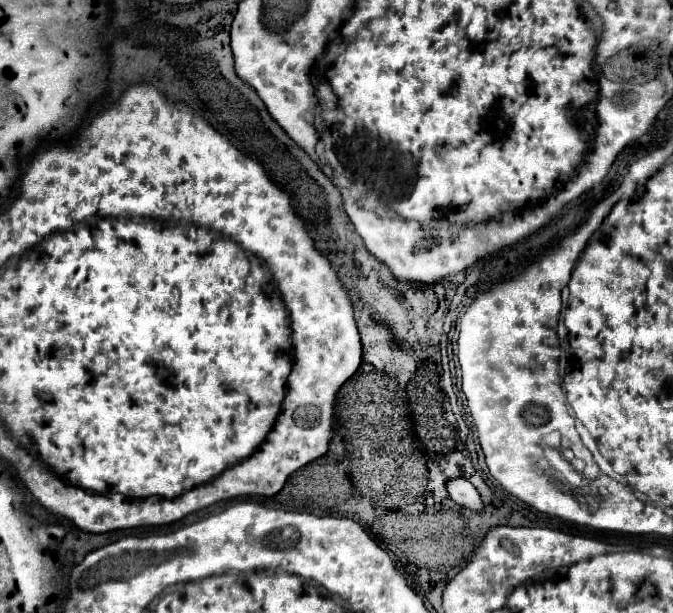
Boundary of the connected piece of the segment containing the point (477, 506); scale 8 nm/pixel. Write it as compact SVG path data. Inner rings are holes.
M455 478L447 484L447 490L449 490L449 496L451 500L455 500L459 506L463 508L469 508L473 512L483 512L483 502L481 502L481 496L479 492L475 490L475 486L465 480L465 478Z

